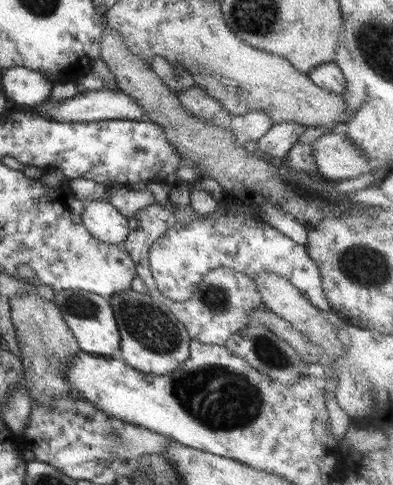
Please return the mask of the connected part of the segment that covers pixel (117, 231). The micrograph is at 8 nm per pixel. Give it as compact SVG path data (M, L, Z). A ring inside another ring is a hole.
M108 200L86 201L81 219L93 238L112 245L121 245L132 225Z

